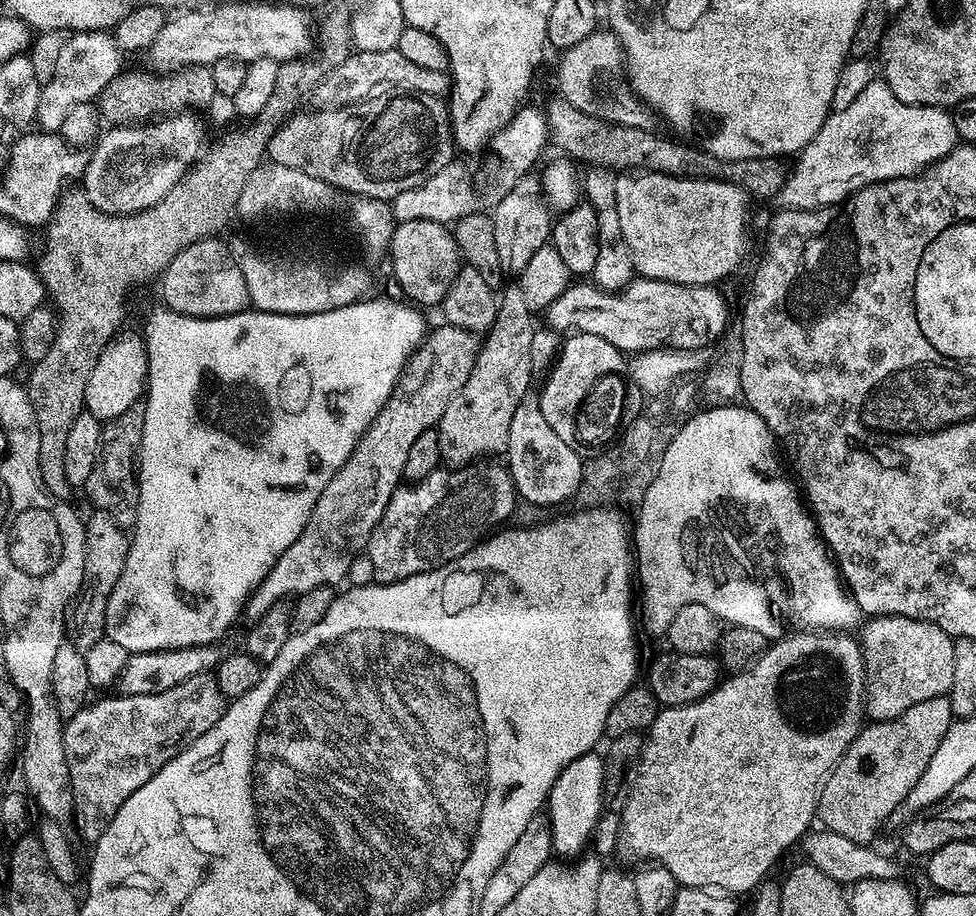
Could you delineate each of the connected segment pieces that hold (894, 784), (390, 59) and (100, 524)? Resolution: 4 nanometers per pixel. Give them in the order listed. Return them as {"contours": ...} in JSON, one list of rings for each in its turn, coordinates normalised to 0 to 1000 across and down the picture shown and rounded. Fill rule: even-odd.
{"contours":[[[[962,760],[940,766],[932,775],[920,779],[920,784],[886,789],[841,859],[839,898],[855,910],[871,915],[871,919],[892,922],[898,907],[919,890],[928,867],[936,862],[936,854],[945,849],[976,785],[975,767],[970,760]]],[[[406,51],[387,57],[362,56],[362,61],[356,60],[349,70],[341,71],[333,78],[324,95],[318,102],[319,117],[324,120],[338,118],[353,118],[360,114],[371,114],[386,104],[387,98],[401,98],[403,102],[424,100],[428,105],[454,106],[460,99],[461,87],[458,82],[449,76],[435,76],[419,68]]],[[[98,559],[94,564],[89,564],[86,573],[86,639],[82,641],[76,659],[78,682],[75,686],[73,682],[68,690],[69,702],[74,703],[82,713],[87,714],[108,698],[109,662],[117,640],[121,640],[121,631],[125,631],[132,593],[129,583],[127,585],[119,573],[117,564],[110,563],[107,559]]]]}

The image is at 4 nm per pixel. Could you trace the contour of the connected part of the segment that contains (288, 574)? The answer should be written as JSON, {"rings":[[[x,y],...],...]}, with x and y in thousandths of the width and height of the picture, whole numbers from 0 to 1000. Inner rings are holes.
{"rings":[[[458,352],[452,353],[452,358],[447,358],[435,368],[434,374],[423,385],[418,400],[415,402],[413,409],[410,410],[409,418],[406,419],[405,427],[402,428],[401,436],[398,437],[395,443],[389,449],[384,456],[383,462],[377,467],[375,474],[367,483],[367,487],[363,487],[363,491],[359,496],[359,500],[355,500],[355,504],[350,509],[350,513],[346,513],[346,517],[342,517],[342,522],[338,522],[338,527],[335,528],[334,535],[330,535],[330,539],[326,543],[326,548],[322,552],[322,557],[318,561],[318,566],[314,570],[314,574],[309,579],[307,588],[301,592],[301,596],[297,596],[297,600],[293,600],[293,605],[289,605],[289,609],[285,609],[285,614],[281,614],[281,618],[277,622],[277,627],[273,627],[273,631],[266,636],[262,643],[258,645],[252,660],[252,672],[255,672],[255,678],[261,679],[269,675],[270,671],[279,664],[284,663],[288,657],[296,651],[302,653],[314,648],[318,644],[326,644],[327,642],[340,642],[348,638],[357,629],[357,623],[361,620],[361,615],[365,611],[365,606],[372,604],[377,597],[379,587],[383,583],[383,579],[387,574],[387,570],[391,566],[391,561],[395,557],[395,552],[400,548],[400,544],[404,539],[404,535],[410,532],[414,524],[414,510],[416,509],[416,499],[420,496],[420,487],[424,487],[425,480],[430,477],[432,469],[438,467],[447,467],[451,462],[453,452],[457,448],[457,443],[461,443],[461,434],[465,434],[465,430],[469,430],[469,426],[473,426],[473,421],[477,421],[477,413],[482,413],[482,404],[486,404],[486,395],[490,391],[494,379],[494,371],[491,366],[482,360],[471,359],[467,355]]]}

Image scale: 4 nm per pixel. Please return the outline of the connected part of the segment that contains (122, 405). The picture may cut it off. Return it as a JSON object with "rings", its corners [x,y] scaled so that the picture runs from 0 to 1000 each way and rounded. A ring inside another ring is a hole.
{"rings":[[[124,361],[100,386],[96,404],[92,404],[92,417],[88,417],[86,443],[89,450],[96,452],[105,461],[121,456],[136,449],[139,436],[147,433],[152,417],[152,383],[147,366],[142,361]]]}

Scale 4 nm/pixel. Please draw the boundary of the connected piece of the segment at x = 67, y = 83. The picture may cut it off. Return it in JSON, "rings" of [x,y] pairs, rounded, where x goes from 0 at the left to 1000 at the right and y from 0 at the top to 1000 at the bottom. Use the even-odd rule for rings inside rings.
{"rings":[[[110,34],[73,36],[71,45],[60,58],[55,85],[42,95],[36,134],[46,145],[60,145],[64,133],[76,116],[81,112],[95,112],[106,102],[110,92],[124,82],[123,63],[125,56]]]}

